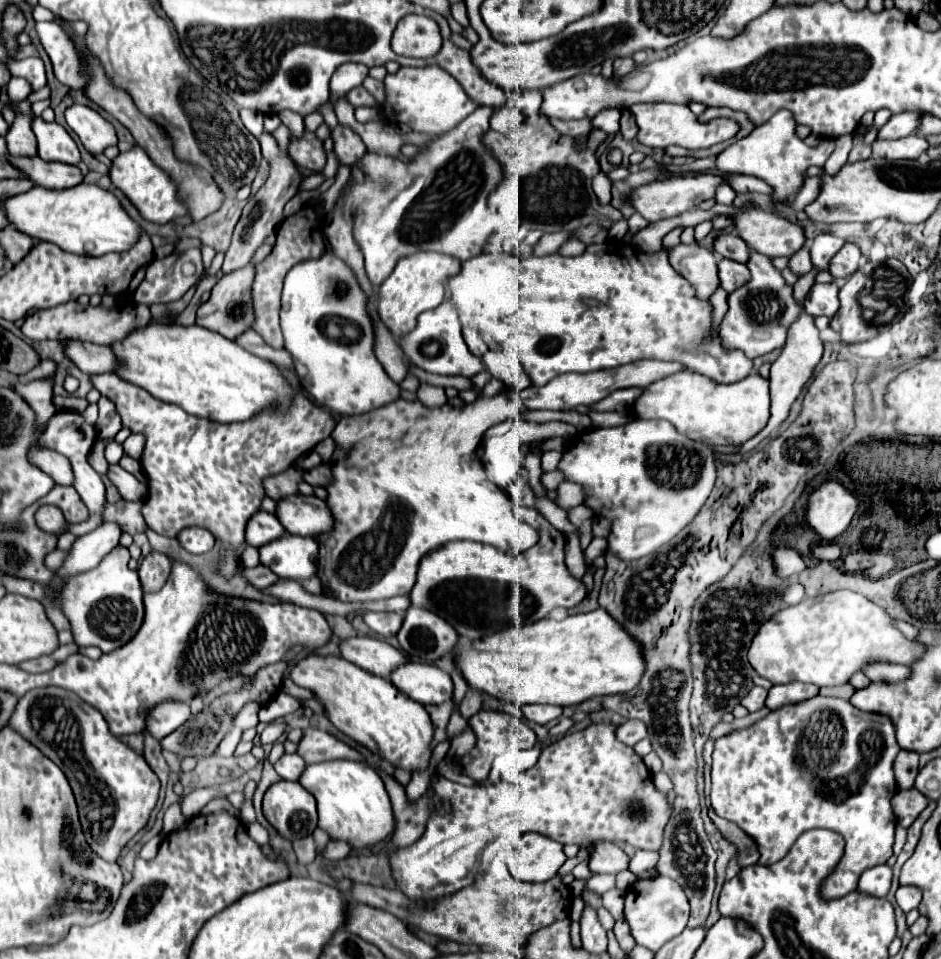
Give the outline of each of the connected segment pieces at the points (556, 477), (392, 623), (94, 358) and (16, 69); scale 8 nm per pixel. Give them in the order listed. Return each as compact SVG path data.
M554 470L554 472L548 472L548 474L542 474L542 478L540 478L542 486L544 486L544 488L548 488L550 492L552 492L552 490L556 490L556 486L558 486L562 480L564 480L564 478L562 478L560 470Z
M366 612L364 620L376 634L396 636L398 628L402 626L404 616L402 614L390 614L390 612Z
M66 340L64 354L86 374L104 374L114 372L118 366L116 356L110 346L98 346L80 340Z
M29 57L23 60L16 60L16 64L8 64L10 72L14 76L28 78L32 82L32 88L38 90L47 84L45 65L39 57Z

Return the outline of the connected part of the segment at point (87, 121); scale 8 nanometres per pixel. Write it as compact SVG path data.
M84 104L70 106L66 110L66 122L80 136L84 148L92 156L102 154L108 146L114 146L118 142L114 126L90 106Z

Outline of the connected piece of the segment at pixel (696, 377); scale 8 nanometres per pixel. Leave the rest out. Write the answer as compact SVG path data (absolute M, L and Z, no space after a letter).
M680 370L644 388L642 396L638 396L634 402L634 414L636 418L644 420L668 420L690 440L698 440L710 446L744 444L756 436L770 418L768 380L764 380L760 374L750 374L734 384L714 384L696 372Z

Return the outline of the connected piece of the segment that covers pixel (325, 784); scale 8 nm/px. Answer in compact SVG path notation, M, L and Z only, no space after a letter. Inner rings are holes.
M332 760L306 768L298 780L318 802L318 826L330 834L334 842L346 842L352 850L370 848L386 840L394 828L394 812L382 778L364 762Z

